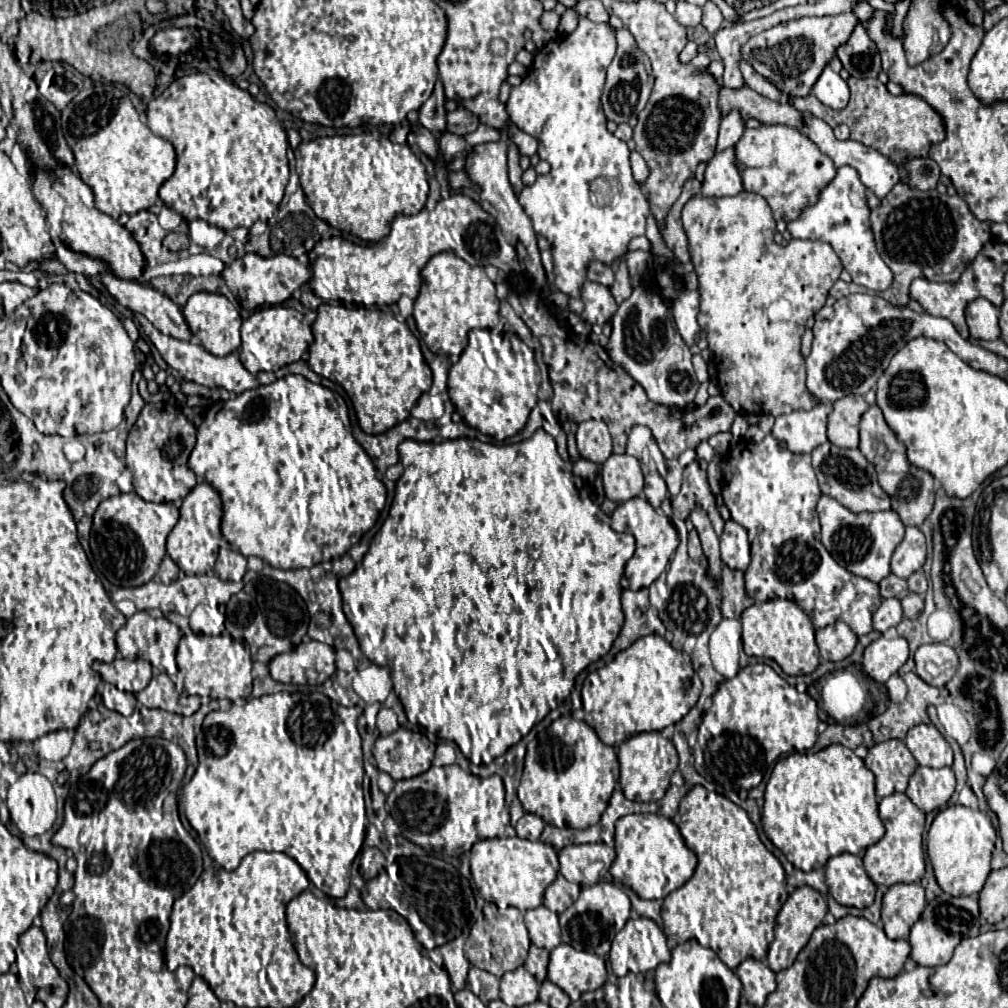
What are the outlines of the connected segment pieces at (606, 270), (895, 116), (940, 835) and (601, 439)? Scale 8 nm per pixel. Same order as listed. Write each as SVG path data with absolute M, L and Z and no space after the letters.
M592 263L590 271L588 271L588 279L594 283L600 283L604 287L612 287L614 285L614 271L610 267L606 267L604 263Z
M850 77L848 87L852 93L850 103L848 103L848 107L844 107L840 111L834 111L834 109L822 105L818 99L814 99L812 93L802 99L790 99L790 103L802 113L810 113L810 115L826 121L830 127L836 127L842 123L848 125L852 141L860 141L868 147L874 147L876 151L882 151L886 157L894 159L900 167L904 167L902 165L904 155L906 157L926 157L928 149L934 143L940 143L946 139L944 119L922 97L912 95L912 93L894 97L892 93L888 93L886 85L880 83L878 79Z
M950 805L942 809L932 821L932 827L925 838L926 853L942 891L952 897L978 895L992 871L990 859L994 843L996 843L996 831L986 813L964 805Z
M584 421L576 431L578 451L584 459L594 463L604 463L612 455L612 437L604 421Z

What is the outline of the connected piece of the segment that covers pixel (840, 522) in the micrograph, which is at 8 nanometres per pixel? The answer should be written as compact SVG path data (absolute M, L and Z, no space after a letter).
M820 495L816 511L822 523L822 543L838 565L874 583L880 583L890 575L890 557L898 543L904 539L904 523L896 511L852 513L830 495Z

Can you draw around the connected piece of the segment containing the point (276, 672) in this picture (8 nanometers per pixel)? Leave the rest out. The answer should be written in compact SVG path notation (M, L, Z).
M304 639L294 651L276 655L270 661L274 681L296 685L322 685L336 671L334 649L326 643Z

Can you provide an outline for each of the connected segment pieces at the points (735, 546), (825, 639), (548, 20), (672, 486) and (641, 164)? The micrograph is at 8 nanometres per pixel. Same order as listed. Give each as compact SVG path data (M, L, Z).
M732 519L726 521L724 533L720 537L720 553L724 565L730 569L746 571L750 565L750 543L748 543L748 533L742 525L734 523Z
M834 623L816 631L816 643L824 661L844 661L854 651L856 641L858 637L846 627L846 623Z
M544 11L540 23L542 23L542 27L546 31L556 31L558 29L558 23L560 23L560 17L558 17L556 11Z
M677 459L667 461L668 473L665 477L668 491L670 491L670 499L674 499L680 493L680 483L682 483L682 467Z
M632 151L632 155L630 155L630 161L632 161L632 173L634 173L634 179L638 181L638 183L646 183L646 177L648 177L648 165L646 165L646 161L642 159L642 155L638 153L638 151Z

